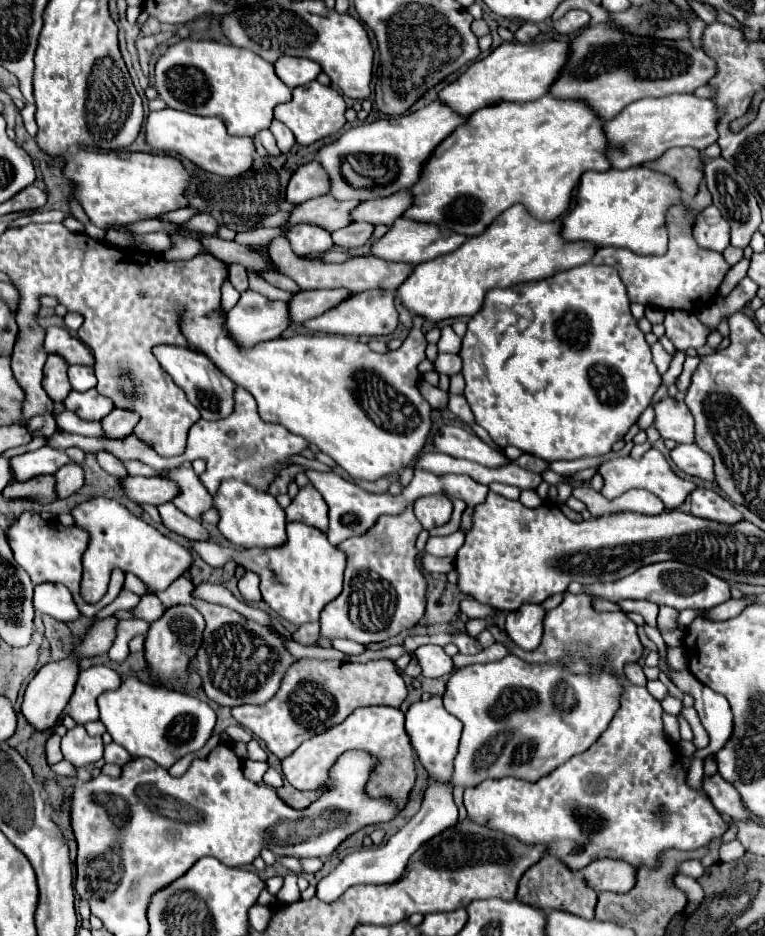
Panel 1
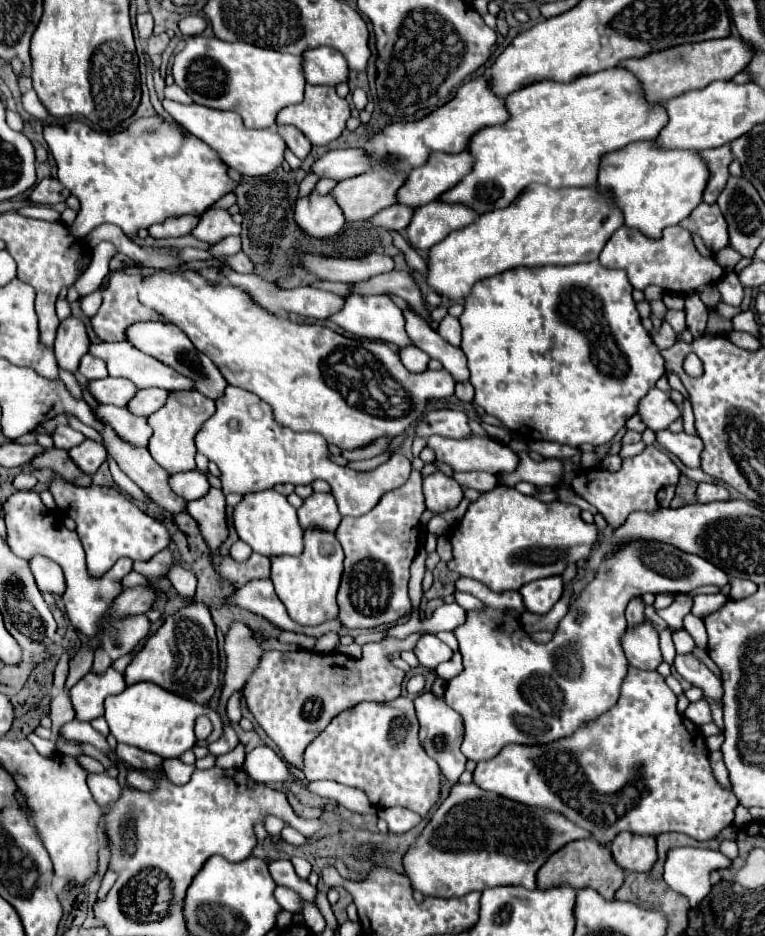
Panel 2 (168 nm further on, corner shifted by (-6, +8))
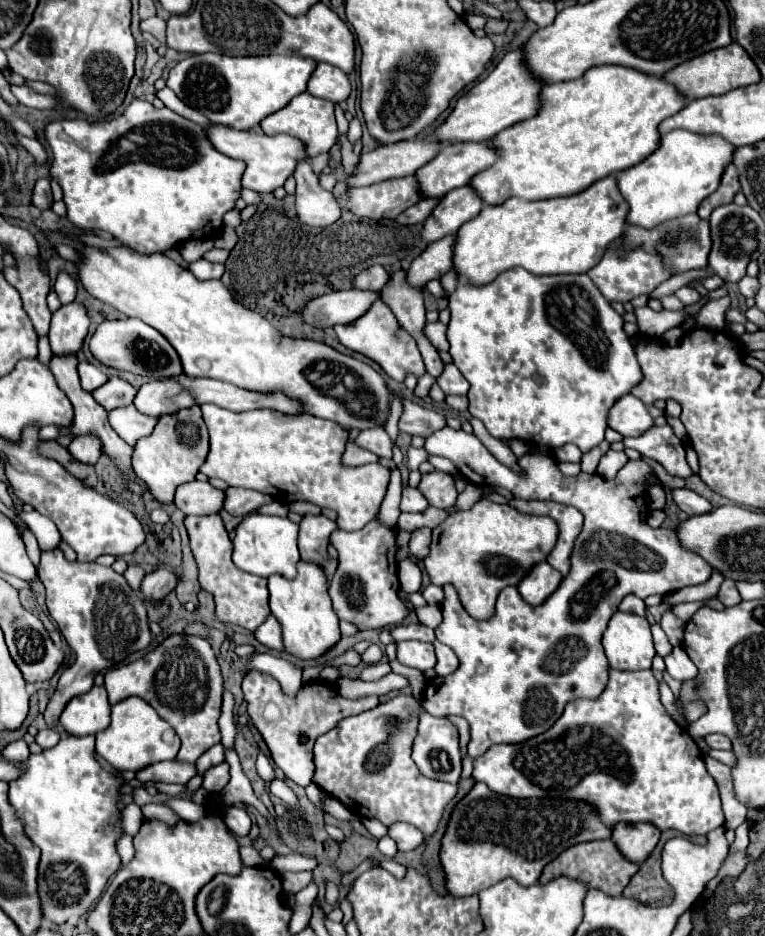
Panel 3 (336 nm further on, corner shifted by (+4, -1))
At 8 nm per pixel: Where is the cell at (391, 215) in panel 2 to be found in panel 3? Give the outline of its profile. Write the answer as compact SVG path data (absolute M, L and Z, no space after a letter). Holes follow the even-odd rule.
M421 199L417 205L409 207L409 211L403 211L395 221L399 225L417 225L417 223L423 223L427 219L427 215L433 211L435 205L437 205L437 199Z

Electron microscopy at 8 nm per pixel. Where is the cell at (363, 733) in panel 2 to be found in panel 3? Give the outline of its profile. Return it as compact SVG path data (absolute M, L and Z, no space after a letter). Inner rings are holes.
M399 695L387 703L379 703L371 711L363 711L353 717L341 719L331 731L321 735L315 741L313 749L313 763L315 763L315 773L313 773L313 783L319 785L325 793L337 797L355 817L375 817L379 819L385 827L389 827L395 821L405 821L415 825L429 837L445 809L445 805L455 797L457 785L445 783L445 781L435 781L427 779L425 775L419 773L417 765L411 759L411 745L415 739L415 729L417 729L417 711L421 709L421 703L411 697L411 695Z

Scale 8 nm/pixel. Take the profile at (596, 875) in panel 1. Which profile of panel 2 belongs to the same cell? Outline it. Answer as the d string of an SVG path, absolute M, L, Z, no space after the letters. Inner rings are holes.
M623 832L615 836L611 852L615 862L627 872L647 872L657 858L657 840Z

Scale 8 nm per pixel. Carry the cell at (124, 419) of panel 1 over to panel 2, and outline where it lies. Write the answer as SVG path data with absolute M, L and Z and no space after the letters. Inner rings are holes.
M145 388L145 390L139 390L127 406L137 416L151 416L153 412L157 412L167 402L167 396L169 396L169 390Z

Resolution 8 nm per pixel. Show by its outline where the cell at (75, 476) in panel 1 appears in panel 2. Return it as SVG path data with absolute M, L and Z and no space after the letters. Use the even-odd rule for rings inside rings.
M85 440L85 442L81 442L79 446L75 446L75 448L71 448L69 450L69 456L73 458L73 462L83 470L83 472L87 472L87 474L95 474L97 472L97 468L105 462L105 458L107 458L107 450L105 450L105 446L103 444L99 444L99 442L95 442L95 440Z

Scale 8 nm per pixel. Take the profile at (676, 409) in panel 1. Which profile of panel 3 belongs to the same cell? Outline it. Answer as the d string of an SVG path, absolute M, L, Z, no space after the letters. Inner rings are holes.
M625 395L613 405L613 411L609 411L609 427L623 437L635 437L653 427L653 417L641 399L635 395Z

